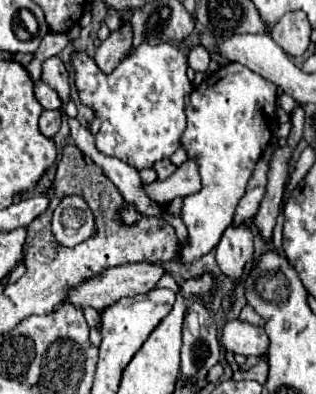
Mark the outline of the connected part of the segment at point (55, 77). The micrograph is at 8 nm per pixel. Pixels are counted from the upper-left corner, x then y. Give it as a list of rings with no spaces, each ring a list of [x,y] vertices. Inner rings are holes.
[[[51,57],[43,63],[41,79],[59,93],[63,103],[69,101],[69,73],[67,73],[67,69],[59,57]]]

